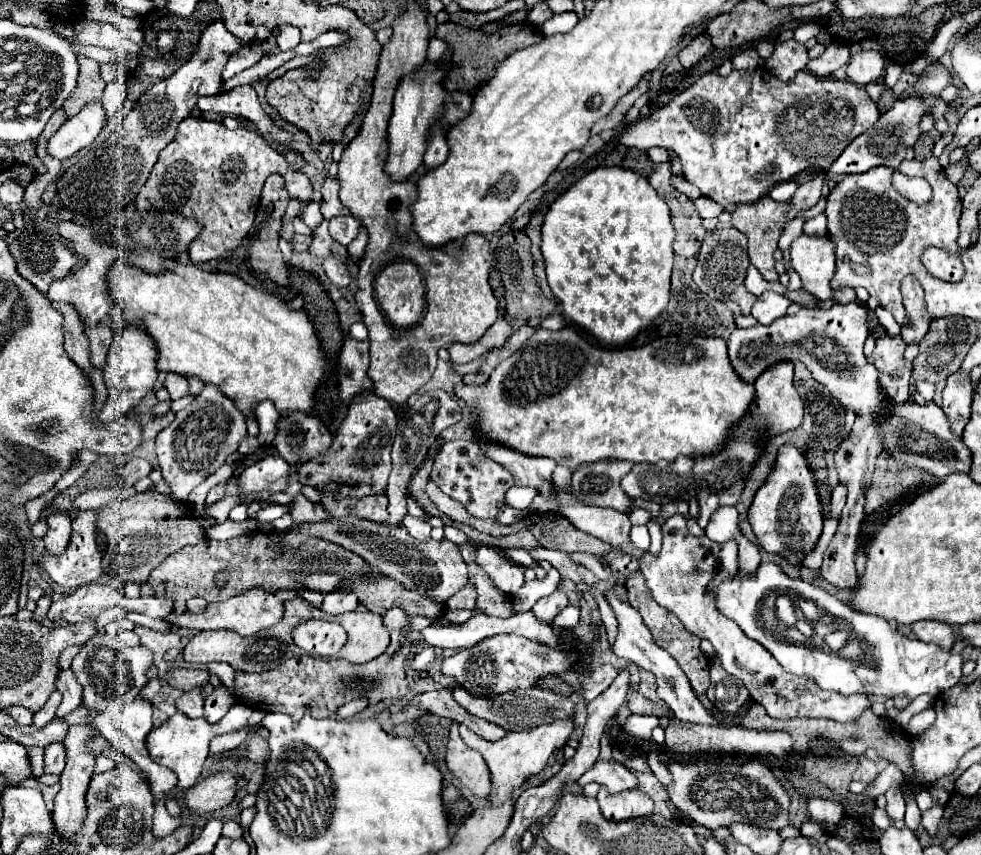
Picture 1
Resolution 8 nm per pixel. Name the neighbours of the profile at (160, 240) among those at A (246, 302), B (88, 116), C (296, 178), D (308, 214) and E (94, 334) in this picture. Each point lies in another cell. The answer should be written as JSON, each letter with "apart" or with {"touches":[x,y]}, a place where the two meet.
{"A":{"touches":[134,265]},"B":"apart","C":{"touches":[180,215]},"D":"apart","E":{"touches":[96,324]}}

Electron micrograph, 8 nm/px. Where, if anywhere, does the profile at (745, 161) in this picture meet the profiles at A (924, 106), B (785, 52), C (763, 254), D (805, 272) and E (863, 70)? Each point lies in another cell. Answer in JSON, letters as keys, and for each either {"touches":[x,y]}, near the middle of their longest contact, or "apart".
{"A":{"touches":[861,133]},"B":{"touches":[780,78]},"C":{"touches":[754,202]},"D":"apart","E":{"touches":[856,83]}}

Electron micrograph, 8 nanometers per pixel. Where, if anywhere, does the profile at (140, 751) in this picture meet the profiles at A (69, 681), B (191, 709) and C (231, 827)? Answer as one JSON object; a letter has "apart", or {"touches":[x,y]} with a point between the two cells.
{"A":{"touches":[80,683]},"B":"apart","C":"apart"}

